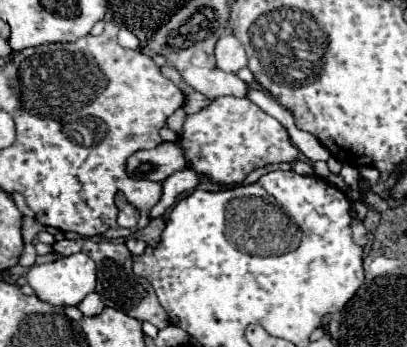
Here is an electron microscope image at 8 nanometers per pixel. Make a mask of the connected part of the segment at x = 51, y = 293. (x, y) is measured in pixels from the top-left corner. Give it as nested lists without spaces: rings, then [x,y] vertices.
[[[28,243],[24,247],[24,253],[20,257],[20,265],[30,267],[26,279],[28,285],[34,289],[36,297],[44,303],[50,303],[54,307],[68,307],[68,305],[80,305],[82,299],[94,291],[96,287],[96,265],[90,257],[86,257],[84,253],[74,253],[70,257],[60,257],[54,263],[44,263],[44,265],[34,265],[36,259],[36,251],[34,245]]]

